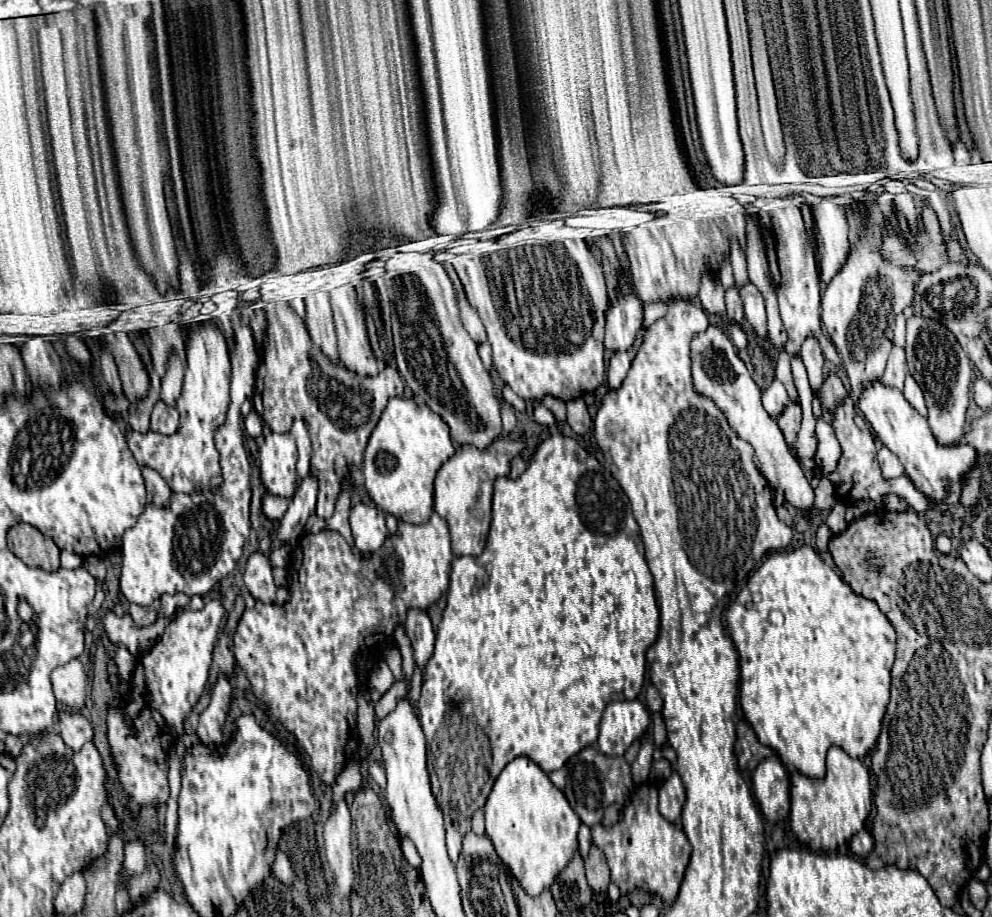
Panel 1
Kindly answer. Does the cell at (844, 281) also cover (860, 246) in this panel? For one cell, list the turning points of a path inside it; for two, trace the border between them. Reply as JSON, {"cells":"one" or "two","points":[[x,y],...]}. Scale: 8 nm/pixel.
{"cells":"one","points":[[861,264]]}

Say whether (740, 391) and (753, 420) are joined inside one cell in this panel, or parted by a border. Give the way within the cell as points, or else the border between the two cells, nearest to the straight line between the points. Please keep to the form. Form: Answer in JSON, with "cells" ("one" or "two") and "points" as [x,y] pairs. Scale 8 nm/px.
{"cells":"one","points":[[748,406]]}

